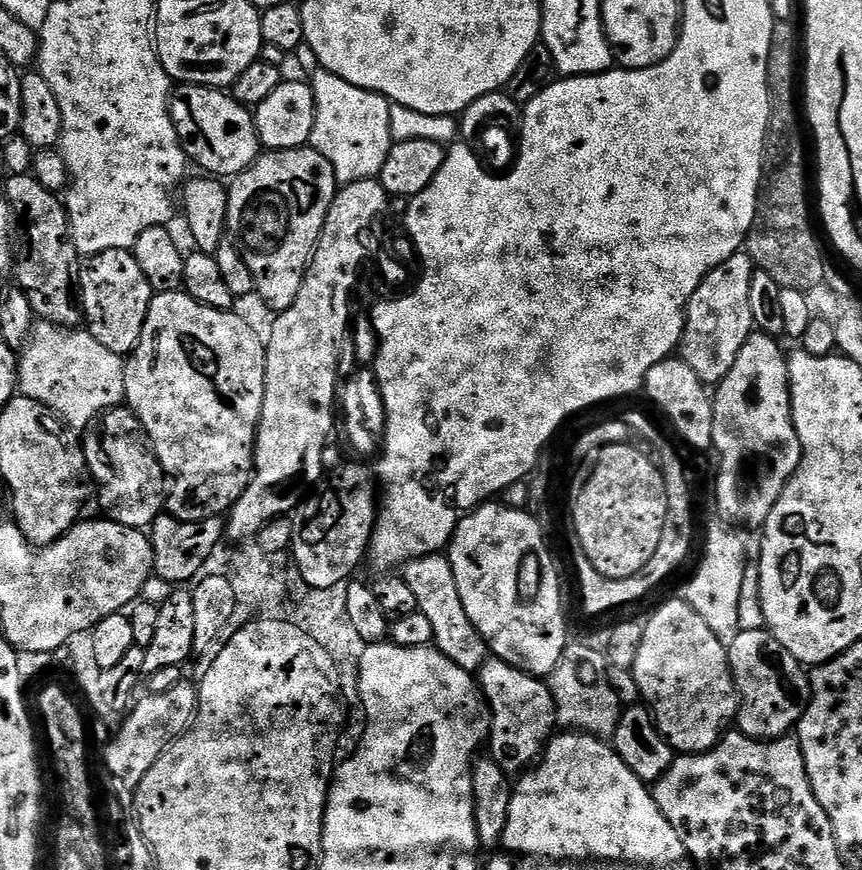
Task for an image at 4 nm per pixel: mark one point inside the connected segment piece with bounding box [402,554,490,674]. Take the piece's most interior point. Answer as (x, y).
(431, 578)

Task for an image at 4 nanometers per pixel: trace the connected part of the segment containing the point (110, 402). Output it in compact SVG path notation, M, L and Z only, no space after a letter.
M40 320L32 328L28 345L19 353L20 392L56 413L69 429L95 425L98 418L125 403L125 357L106 350L86 330Z

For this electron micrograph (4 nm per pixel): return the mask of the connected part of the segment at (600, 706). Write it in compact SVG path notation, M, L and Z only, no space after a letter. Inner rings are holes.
M569 642L558 658L552 675L547 677L548 689L556 703L556 723L561 729L586 732L589 736L615 737L622 705L614 686L610 686L608 657L588 644Z

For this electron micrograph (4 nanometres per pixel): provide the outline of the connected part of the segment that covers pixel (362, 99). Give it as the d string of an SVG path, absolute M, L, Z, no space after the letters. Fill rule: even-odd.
M322 67L310 76L310 83L316 103L310 144L334 166L337 185L377 179L394 143L390 134L392 104L379 92L354 86Z

